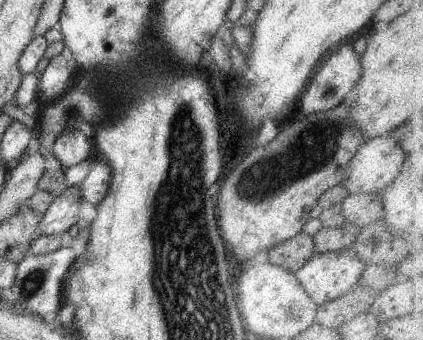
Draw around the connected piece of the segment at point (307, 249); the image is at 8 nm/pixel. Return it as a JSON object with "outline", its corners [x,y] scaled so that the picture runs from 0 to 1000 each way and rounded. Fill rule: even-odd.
{"outline":[[[709,682],[700,694],[645,724],[634,741],[634,765],[643,779],[669,782],[697,803],[745,747],[740,694]]]}

